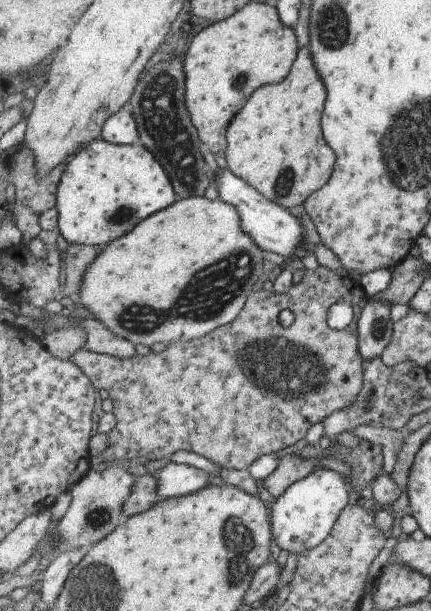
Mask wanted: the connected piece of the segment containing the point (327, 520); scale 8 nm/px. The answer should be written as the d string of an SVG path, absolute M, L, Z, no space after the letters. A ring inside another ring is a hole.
M324 468L313 471L271 502L273 541L279 549L298 556L319 547L333 531L341 513L348 507L349 499L351 493L343 474Z

